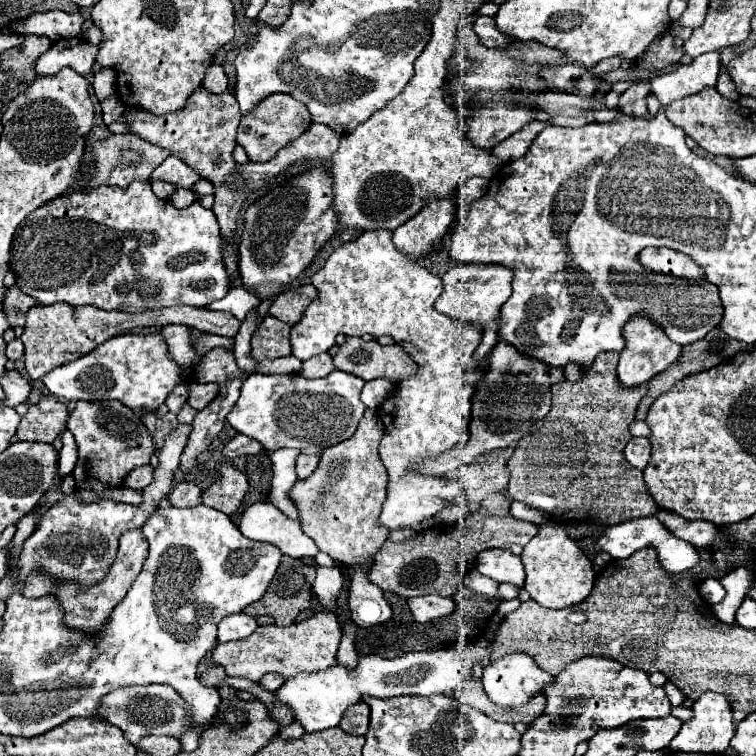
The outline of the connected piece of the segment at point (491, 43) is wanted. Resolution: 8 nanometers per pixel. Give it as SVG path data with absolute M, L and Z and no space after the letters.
M476 15L474 19L474 31L476 35L480 37L482 45L486 47L496 47L496 49L502 49L510 43L510 37L504 35L502 31L498 31L494 27L494 19L492 17L484 17L484 15Z

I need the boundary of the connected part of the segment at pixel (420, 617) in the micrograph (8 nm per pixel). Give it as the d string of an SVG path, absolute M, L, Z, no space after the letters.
M438 595L414 597L414 599L408 599L408 607L418 623L428 623L432 619L450 615L454 611L454 599L446 599Z

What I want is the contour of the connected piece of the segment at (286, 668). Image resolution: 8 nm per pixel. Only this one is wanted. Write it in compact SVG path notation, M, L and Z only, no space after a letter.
M320 611L310 619L288 627L266 625L266 627L258 627L248 639L230 641L224 645L220 643L212 651L212 659L214 663L224 665L230 677L244 677L250 681L258 681L264 673L282 673L284 677L292 677L300 671L312 673L330 667L334 663L340 637L342 633L336 615L328 611Z

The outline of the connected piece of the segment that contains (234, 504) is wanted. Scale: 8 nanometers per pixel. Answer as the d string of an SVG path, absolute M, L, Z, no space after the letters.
M220 465L220 471L222 477L202 493L202 503L226 515L232 515L248 491L248 481L246 475L236 471L232 465Z

